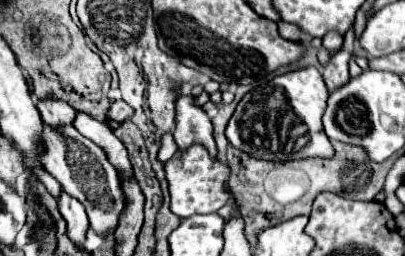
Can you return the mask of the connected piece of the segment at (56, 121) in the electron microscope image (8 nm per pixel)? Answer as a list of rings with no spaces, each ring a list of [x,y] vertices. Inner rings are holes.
[[[44,98],[36,104],[38,112],[42,114],[42,120],[50,124],[52,128],[58,128],[60,124],[72,124],[76,110],[70,108],[70,104],[56,100],[56,98]]]

